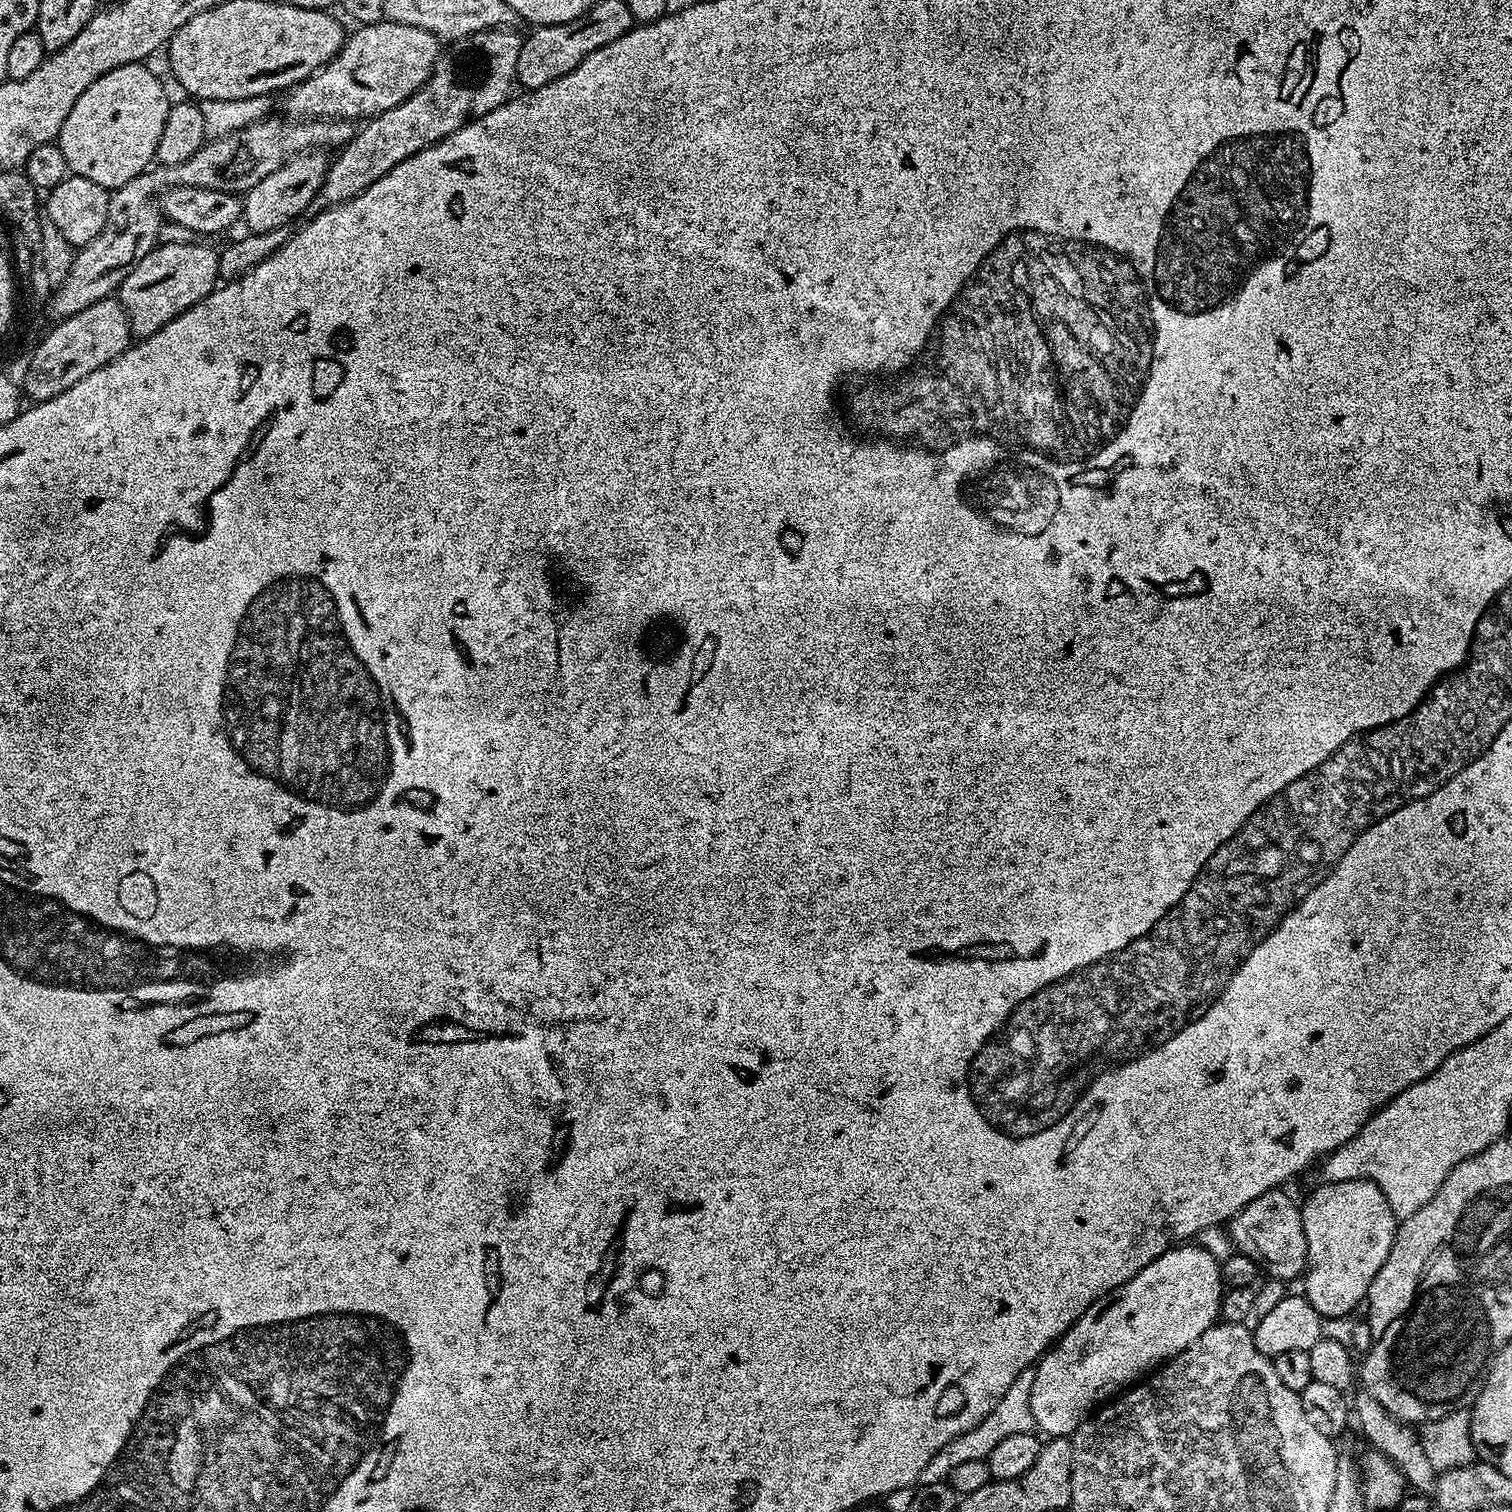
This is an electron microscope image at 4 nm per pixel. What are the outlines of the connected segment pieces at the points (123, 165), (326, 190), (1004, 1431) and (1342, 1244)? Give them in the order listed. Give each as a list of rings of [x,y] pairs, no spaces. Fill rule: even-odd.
[[[144,62],[123,64],[82,90],[82,98],[66,114],[58,137],[62,158],[66,158],[71,175],[90,178],[98,186],[115,190],[149,171],[156,160],[162,126],[166,126],[170,99],[163,82],[148,66]]]
[[[515,27],[487,28],[478,34],[470,34],[462,37],[461,40],[449,43],[440,53],[440,58],[436,65],[432,67],[432,77],[421,86],[406,102],[386,110],[382,114],[371,117],[363,125],[364,128],[353,135],[349,144],[343,145],[335,153],[334,159],[328,167],[328,173],[324,179],[324,184],[318,190],[318,194],[310,202],[307,210],[309,217],[319,215],[328,208],[338,206],[342,202],[350,202],[358,194],[362,194],[382,174],[390,174],[398,162],[442,142],[450,134],[454,134],[462,126],[466,126],[469,120],[477,120],[502,106],[513,95],[516,84],[516,67],[518,66],[518,50],[522,50],[524,36],[516,33]]]
[[[1034,1371],[1023,1372],[1014,1382],[1014,1386],[1010,1386],[1010,1390],[1006,1390],[1006,1394],[1002,1394],[998,1406],[994,1406],[994,1410],[990,1414],[986,1414],[986,1418],[982,1418],[982,1422],[978,1422],[978,1426],[974,1426],[966,1434],[955,1436],[953,1440],[946,1442],[946,1446],[942,1446],[942,1450],[938,1450],[938,1454],[934,1454],[934,1458],[930,1458],[930,1462],[926,1462],[922,1474],[918,1474],[916,1484],[945,1482],[951,1477],[954,1466],[963,1466],[964,1463],[975,1460],[987,1460],[990,1450],[994,1450],[994,1446],[998,1446],[998,1442],[1002,1442],[1004,1438],[1010,1438],[1010,1434],[1026,1434],[1033,1431],[1036,1428],[1034,1414],[1030,1410],[1030,1386],[1033,1382]]]
[[[1369,1180],[1321,1183],[1319,1187],[1305,1198],[1304,1204],[1302,1200],[1300,1208],[1308,1251],[1308,1267],[1304,1269],[1302,1277],[1302,1295],[1310,1302],[1310,1306],[1314,1306],[1314,1310],[1318,1310],[1321,1318],[1346,1316],[1355,1313],[1355,1308],[1365,1303],[1370,1286],[1392,1249],[1398,1218],[1390,1210],[1386,1194],[1382,1194],[1382,1190],[1378,1190],[1378,1186]]]

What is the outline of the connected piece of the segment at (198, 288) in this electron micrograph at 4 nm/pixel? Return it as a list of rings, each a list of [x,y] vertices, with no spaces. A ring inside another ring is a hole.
[[[192,238],[175,240],[172,244],[157,243],[150,254],[139,260],[130,274],[126,274],[118,289],[118,299],[128,315],[133,337],[153,336],[158,329],[166,326],[166,322],[202,302],[202,298],[218,287],[221,279],[220,253],[208,244],[211,243],[197,242]]]

